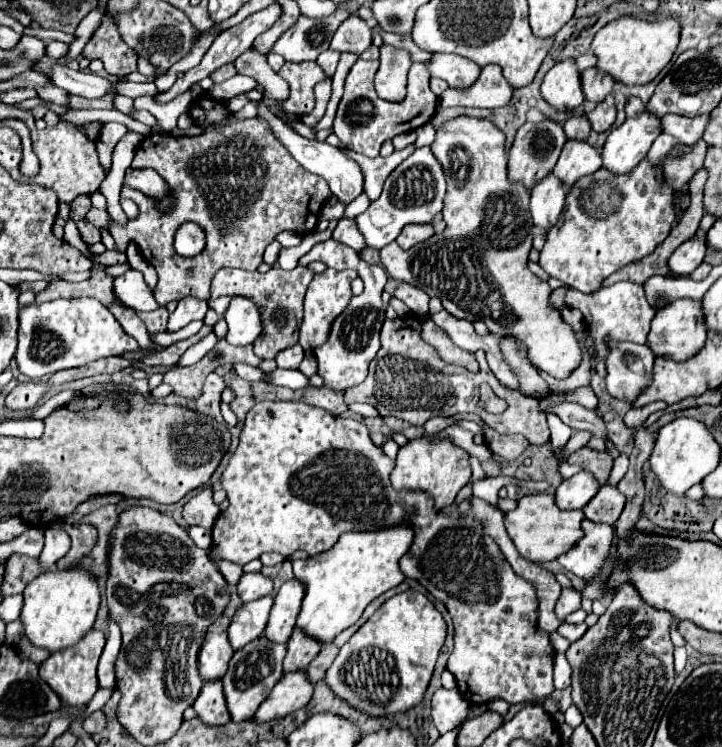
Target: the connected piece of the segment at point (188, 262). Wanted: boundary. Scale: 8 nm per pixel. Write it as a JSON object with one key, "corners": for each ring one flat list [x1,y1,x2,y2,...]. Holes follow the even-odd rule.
{"corners":[[243,119,227,125,225,129,217,131,203,131,197,137,173,137,173,135,161,135,161,133,149,133,141,145,137,147,137,153,131,167,149,167,157,171,169,185,169,195,175,197,175,205,169,213,161,213,157,209,155,199,143,195,141,191,123,187,121,197,131,199,139,207,137,219,129,221,125,227,119,227,111,223,109,231,113,235,118,251,125,252,128,241,133,240,143,257,157,269,159,283,155,287,155,299,161,307,165,307,169,301,179,301,181,297,193,295,199,299,209,299,209,283,217,269,221,267,237,267,255,271,261,265,265,247,275,239,281,231,295,231,299,235,311,233,317,225,317,213,321,211,325,199,331,195,325,179,319,175,313,175,305,171,293,157,287,153,287,149,273,139,269,125,263,119],[183,219,195,221,203,227,207,235,205,249,195,257,181,257,173,249,173,235,175,229,183,223],[187,269,193,269,193,275,187,275]]}

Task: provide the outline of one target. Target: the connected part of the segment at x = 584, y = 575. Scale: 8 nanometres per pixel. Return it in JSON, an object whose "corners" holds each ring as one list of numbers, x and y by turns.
{"corners":[[583,519,583,539,571,551,557,557,557,561,577,577,589,581,605,563,613,543,613,529,607,523,593,523]]}

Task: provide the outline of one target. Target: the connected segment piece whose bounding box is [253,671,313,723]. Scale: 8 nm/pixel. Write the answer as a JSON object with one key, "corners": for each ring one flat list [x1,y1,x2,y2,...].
{"corners":[[295,671,283,675,283,679,273,687,267,699,259,705,253,721,267,723,285,717,309,703,313,695,313,685,307,681,305,671]]}

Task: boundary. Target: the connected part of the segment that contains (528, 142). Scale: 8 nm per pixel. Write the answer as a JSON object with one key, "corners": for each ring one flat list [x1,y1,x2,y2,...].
{"corners":[[547,119,541,123,525,123,517,131,513,147,509,151,507,175,509,175,511,183,523,183,525,189,531,191,531,187,535,187,535,183,539,183,541,179,545,179,547,175,553,173,553,167,561,155,563,145,565,145,565,133,559,123,553,123]]}

